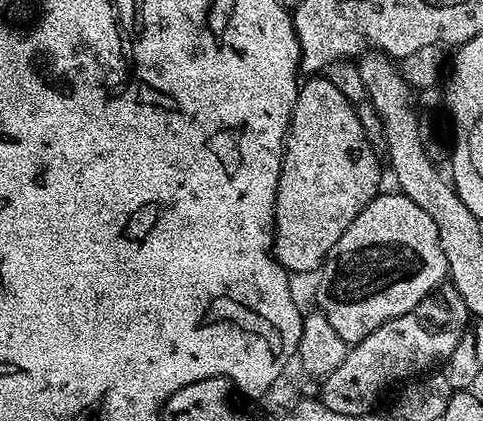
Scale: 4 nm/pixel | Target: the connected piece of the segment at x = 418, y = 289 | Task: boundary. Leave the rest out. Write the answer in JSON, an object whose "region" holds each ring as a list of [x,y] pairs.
{"region":[[[400,192],[393,193],[379,193],[363,208],[360,216],[348,224],[344,236],[336,240],[317,275],[317,309],[328,320],[328,324],[332,324],[340,340],[347,344],[364,340],[364,336],[372,336],[380,324],[388,324],[388,320],[396,320],[396,316],[412,312],[420,300],[427,298],[448,278],[444,248],[440,248],[440,236],[436,232],[436,224],[432,224],[432,216],[428,216],[420,204],[412,204],[408,196]]]}

